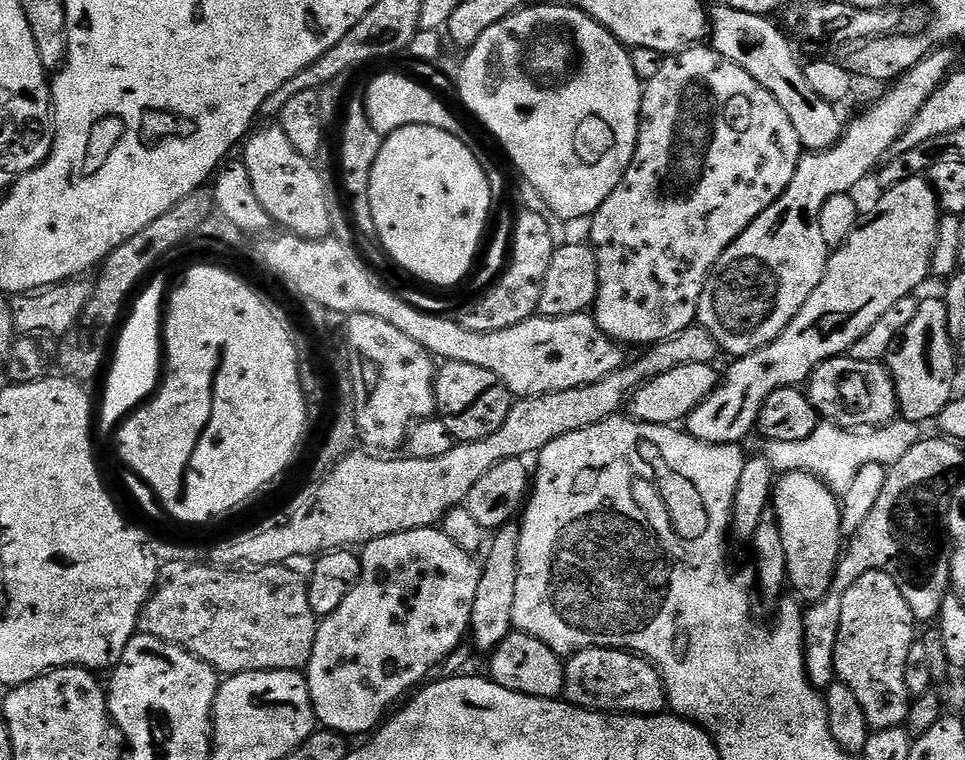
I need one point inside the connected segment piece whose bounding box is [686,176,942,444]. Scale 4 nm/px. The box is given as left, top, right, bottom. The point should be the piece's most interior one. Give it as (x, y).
(888, 255)

